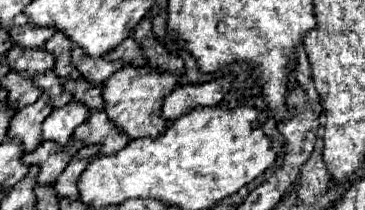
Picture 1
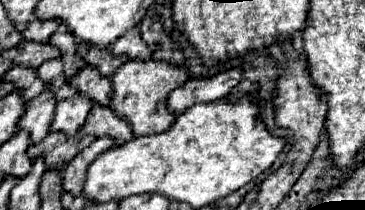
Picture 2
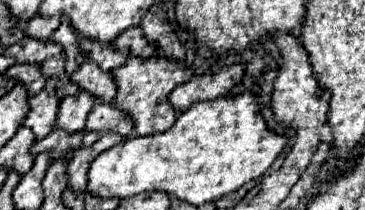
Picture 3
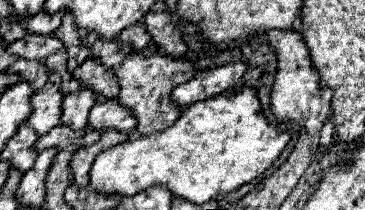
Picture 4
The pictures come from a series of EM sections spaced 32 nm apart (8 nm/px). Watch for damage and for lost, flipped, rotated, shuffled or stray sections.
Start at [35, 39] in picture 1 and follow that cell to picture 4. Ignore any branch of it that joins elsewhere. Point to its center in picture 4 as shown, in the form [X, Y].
[43, 23]

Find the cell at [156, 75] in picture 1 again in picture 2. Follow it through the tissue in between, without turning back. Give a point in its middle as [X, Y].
[141, 89]

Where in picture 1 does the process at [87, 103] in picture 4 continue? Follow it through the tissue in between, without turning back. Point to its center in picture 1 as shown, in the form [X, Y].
[60, 127]

